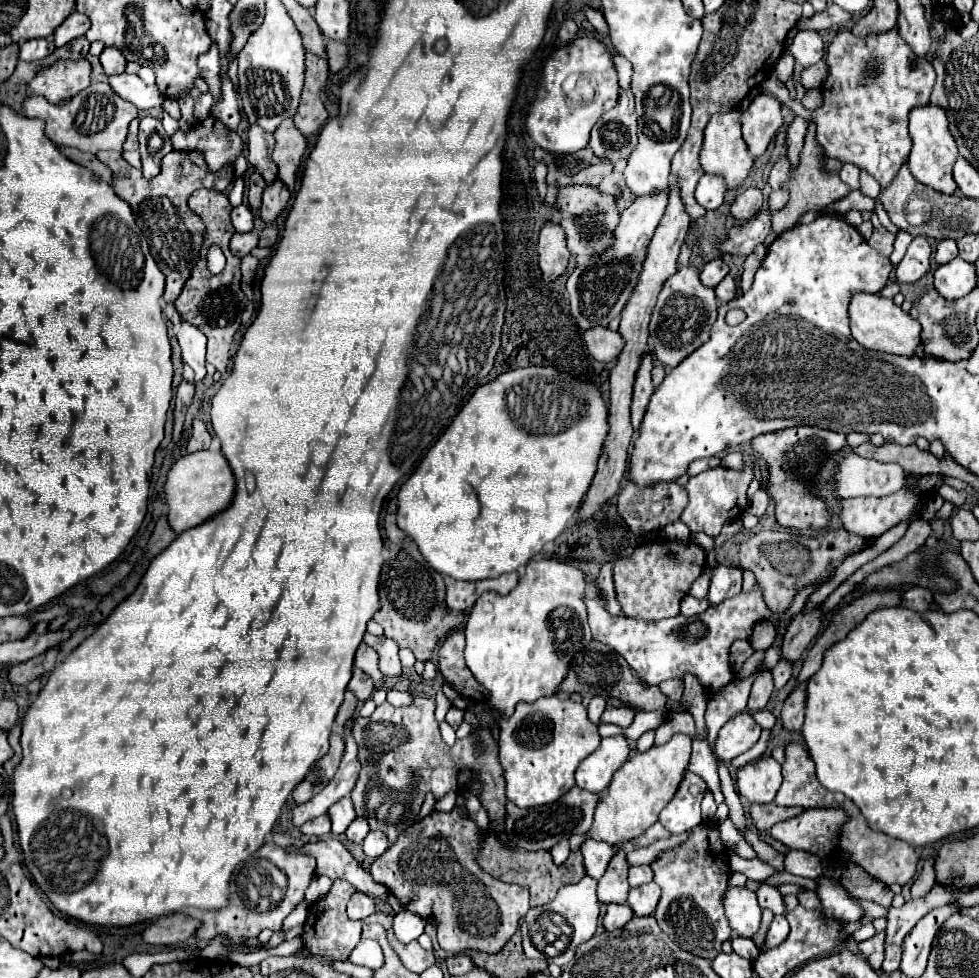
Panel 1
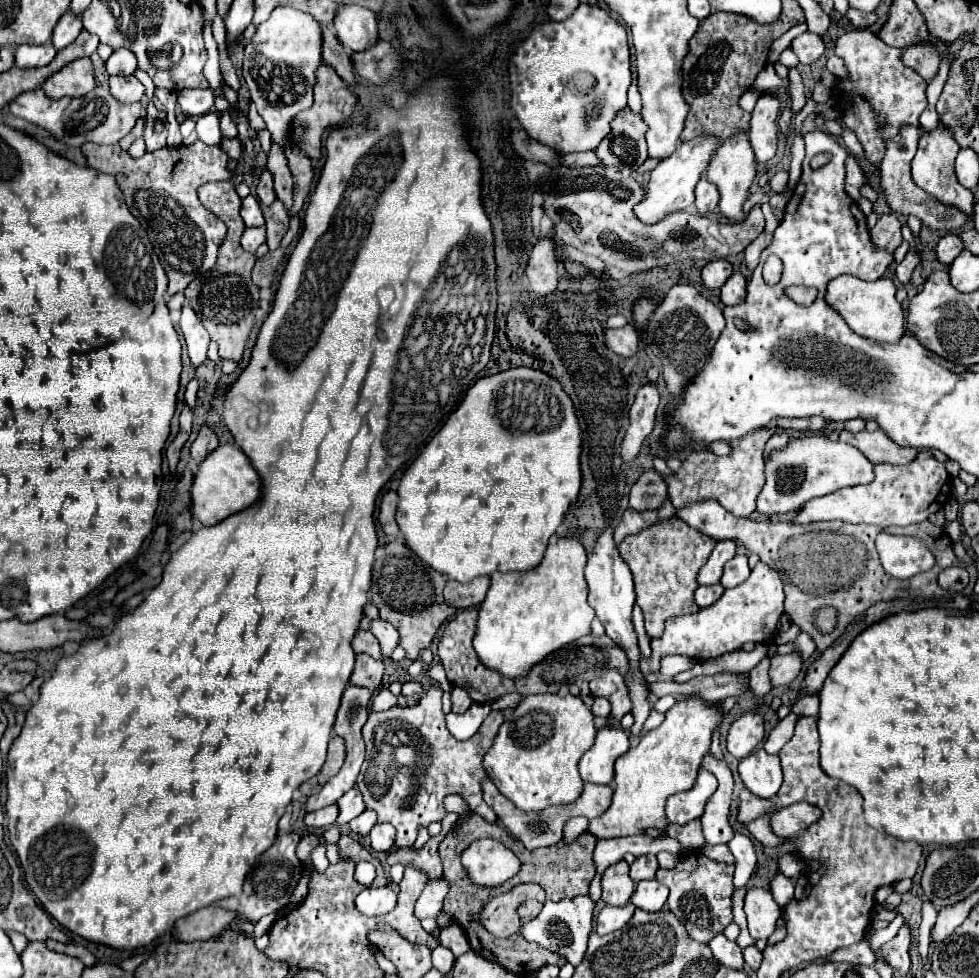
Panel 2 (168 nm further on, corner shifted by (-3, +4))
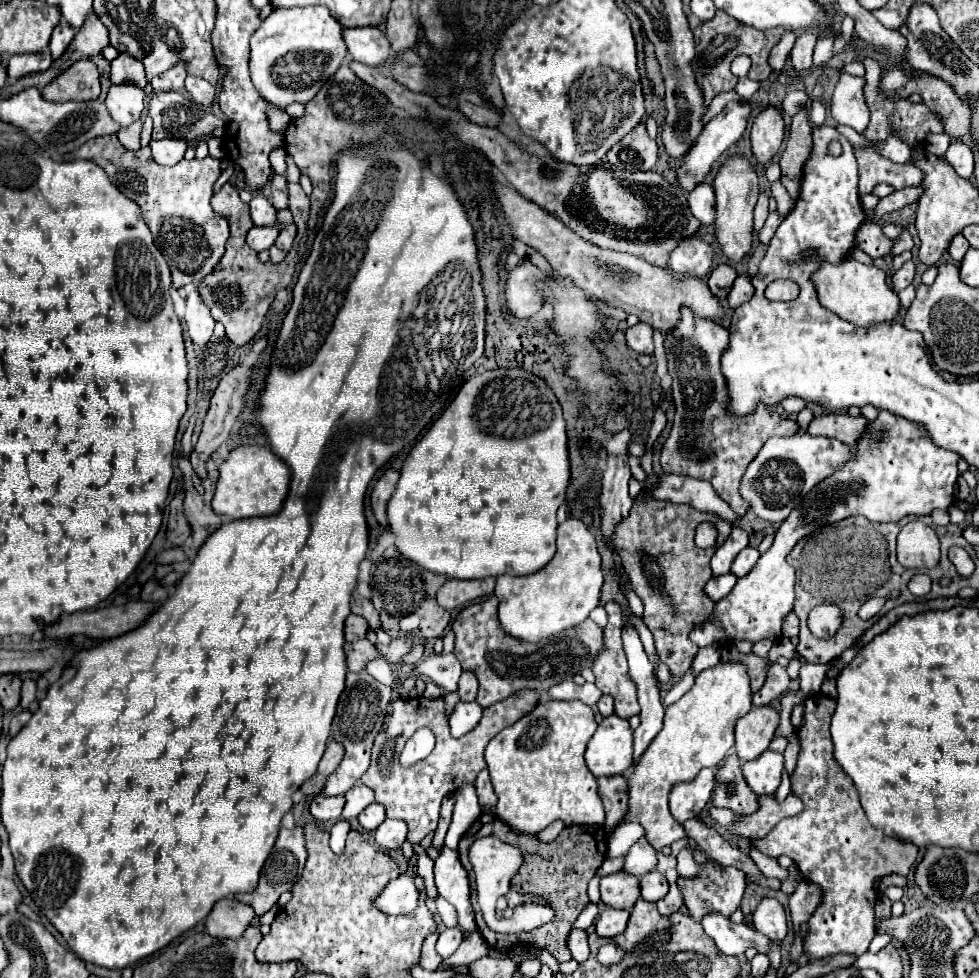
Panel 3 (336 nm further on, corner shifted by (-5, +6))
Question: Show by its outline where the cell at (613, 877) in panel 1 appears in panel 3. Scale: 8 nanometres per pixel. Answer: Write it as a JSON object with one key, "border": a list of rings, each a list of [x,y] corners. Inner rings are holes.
{"border":[[[624,870],[602,876],[600,894],[602,894],[602,902],[606,906],[630,910],[632,904],[636,904],[636,900],[640,898],[638,878],[632,874],[626,874]]]}

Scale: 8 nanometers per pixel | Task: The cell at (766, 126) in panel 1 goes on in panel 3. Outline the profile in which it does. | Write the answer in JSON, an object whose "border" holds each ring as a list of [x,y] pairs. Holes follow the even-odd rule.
{"border":[[[774,106],[762,108],[760,114],[754,118],[750,130],[754,158],[760,164],[768,164],[778,154],[782,138],[784,138],[782,112],[776,110]]]}

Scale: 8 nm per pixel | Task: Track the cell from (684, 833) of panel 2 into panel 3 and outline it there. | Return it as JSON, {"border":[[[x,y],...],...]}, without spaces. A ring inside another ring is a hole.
{"border":[[[692,818],[692,820],[688,820],[684,824],[684,830],[686,830],[686,836],[690,840],[694,840],[710,860],[714,860],[714,862],[718,862],[722,866],[736,866],[738,870],[752,876],[752,880],[756,880],[758,884],[764,884],[764,886],[770,886],[770,888],[780,888],[778,880],[764,878],[760,874],[760,870],[756,868],[756,864],[744,852],[740,852],[736,846],[728,844],[716,832],[714,826],[708,826],[700,818]]]}

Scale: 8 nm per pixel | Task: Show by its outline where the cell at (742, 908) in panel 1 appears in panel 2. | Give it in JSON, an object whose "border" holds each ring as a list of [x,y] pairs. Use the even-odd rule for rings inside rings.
{"border":[[[752,888],[746,892],[744,912],[748,916],[748,930],[752,938],[770,938],[776,920],[780,918],[780,906],[774,902],[772,892],[764,888]]]}

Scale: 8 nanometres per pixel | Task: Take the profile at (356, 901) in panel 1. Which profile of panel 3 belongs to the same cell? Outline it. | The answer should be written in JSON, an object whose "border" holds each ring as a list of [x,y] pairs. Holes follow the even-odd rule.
{"border":[[[408,870],[398,878],[390,880],[386,888],[374,898],[374,906],[388,914],[410,914],[418,904],[418,888],[414,886],[414,874]]]}

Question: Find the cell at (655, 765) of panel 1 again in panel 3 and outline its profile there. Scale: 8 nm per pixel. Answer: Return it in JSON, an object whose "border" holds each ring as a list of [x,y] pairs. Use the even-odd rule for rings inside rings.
{"border":[[[728,662],[728,664],[716,664],[714,668],[702,670],[696,676],[694,686],[678,702],[674,702],[672,706],[666,708],[662,730],[650,742],[646,752],[638,760],[634,760],[634,764],[630,766],[630,770],[626,774],[626,780],[628,780],[628,814],[624,816],[622,822],[642,824],[642,828],[646,832],[646,840],[656,850],[670,846],[672,842],[676,842],[680,838],[686,838],[684,828],[680,824],[676,824],[676,820],[672,818],[672,814],[668,810],[670,790],[678,782],[692,782],[702,768],[714,768],[722,762],[722,758],[734,746],[734,724],[736,724],[736,720],[742,718],[750,708],[752,708],[752,692],[750,692],[750,680],[744,672],[744,666]]]}

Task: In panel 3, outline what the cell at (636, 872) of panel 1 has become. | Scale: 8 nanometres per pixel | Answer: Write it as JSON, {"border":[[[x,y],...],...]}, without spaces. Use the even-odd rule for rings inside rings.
{"border":[[[640,838],[630,852],[626,854],[626,864],[624,864],[624,872],[634,874],[634,876],[644,876],[646,872],[652,872],[656,868],[658,860],[656,860],[656,850],[648,844],[648,840]]]}

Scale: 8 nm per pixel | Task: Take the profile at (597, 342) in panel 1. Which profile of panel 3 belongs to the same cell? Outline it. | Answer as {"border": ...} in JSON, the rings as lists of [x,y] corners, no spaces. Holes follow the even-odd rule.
{"border":[[[638,322],[636,326],[626,330],[626,344],[632,348],[636,354],[652,354],[654,344],[652,344],[652,326]]]}

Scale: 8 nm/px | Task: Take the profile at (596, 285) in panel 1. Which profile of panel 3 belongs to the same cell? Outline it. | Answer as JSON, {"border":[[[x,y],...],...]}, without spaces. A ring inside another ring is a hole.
{"border":[[[730,102],[726,104],[726,108],[714,116],[704,130],[700,132],[700,136],[696,138],[696,142],[688,148],[688,152],[682,156],[682,164],[676,170],[676,186],[684,192],[692,192],[700,182],[704,182],[706,174],[712,170],[712,164],[724,154],[724,150],[728,150],[742,134],[746,128],[746,120],[750,116],[750,102]]]}

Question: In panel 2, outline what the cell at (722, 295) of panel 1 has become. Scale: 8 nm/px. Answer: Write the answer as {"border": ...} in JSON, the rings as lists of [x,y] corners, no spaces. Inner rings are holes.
{"border":[[[734,272],[728,278],[728,282],[722,286],[720,300],[724,302],[724,306],[736,306],[746,300],[746,278],[742,272]]]}

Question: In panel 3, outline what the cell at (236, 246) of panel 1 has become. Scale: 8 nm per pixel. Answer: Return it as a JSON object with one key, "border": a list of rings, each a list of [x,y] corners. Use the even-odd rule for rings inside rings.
{"border":[[[252,226],[250,232],[248,232],[246,242],[248,242],[250,248],[260,252],[260,250],[268,250],[274,244],[276,236],[278,236],[278,228],[274,228],[274,226],[262,226],[262,228]]]}

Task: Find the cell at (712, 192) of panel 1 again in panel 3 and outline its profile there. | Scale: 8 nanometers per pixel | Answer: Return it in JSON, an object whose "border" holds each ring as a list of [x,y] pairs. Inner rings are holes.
{"border":[[[702,182],[688,194],[688,206],[690,212],[704,224],[712,224],[716,218],[716,206],[714,206],[714,190],[710,184]]]}

